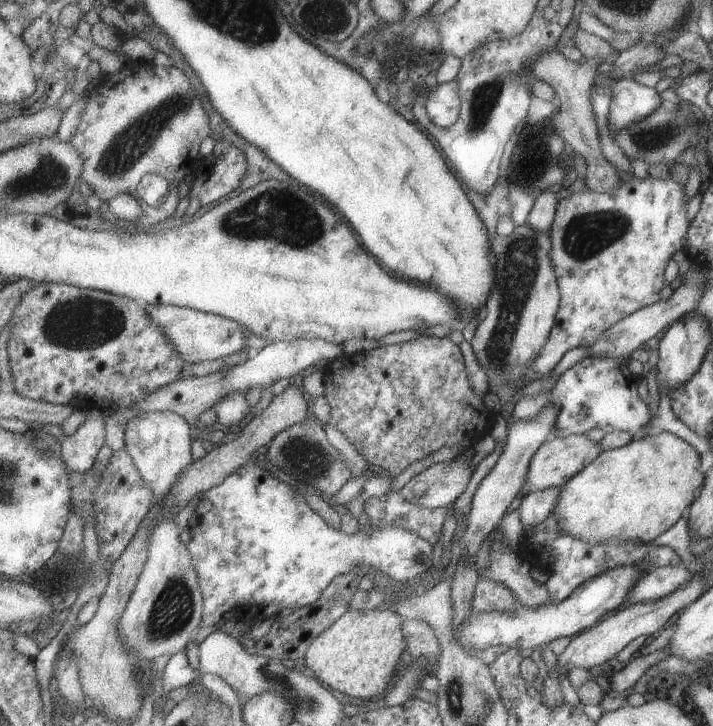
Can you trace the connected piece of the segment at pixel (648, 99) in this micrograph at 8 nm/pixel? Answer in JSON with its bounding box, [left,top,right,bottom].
[610,75,662,130]

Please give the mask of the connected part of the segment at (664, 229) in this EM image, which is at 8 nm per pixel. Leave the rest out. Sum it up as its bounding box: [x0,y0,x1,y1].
[525,175,691,384]

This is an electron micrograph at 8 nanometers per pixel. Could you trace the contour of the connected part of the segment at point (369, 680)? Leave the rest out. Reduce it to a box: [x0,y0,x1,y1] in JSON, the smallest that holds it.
[306,609,406,701]

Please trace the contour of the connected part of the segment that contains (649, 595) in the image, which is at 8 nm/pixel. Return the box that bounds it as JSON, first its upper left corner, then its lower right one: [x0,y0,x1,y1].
[627,564,692,604]

